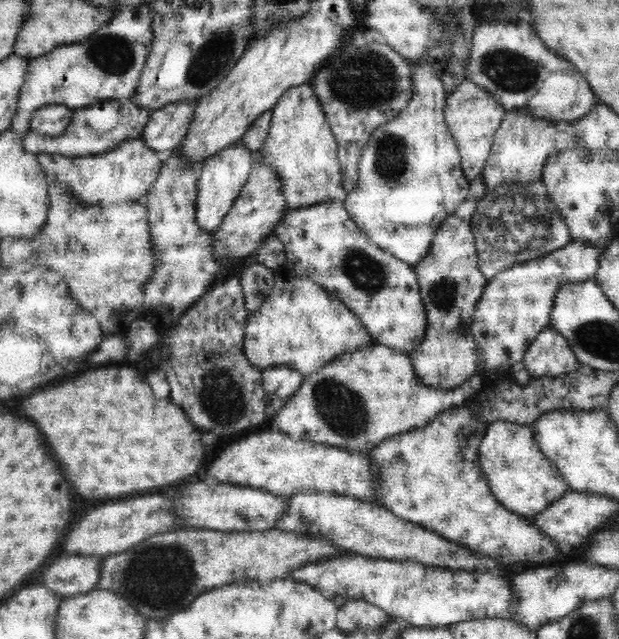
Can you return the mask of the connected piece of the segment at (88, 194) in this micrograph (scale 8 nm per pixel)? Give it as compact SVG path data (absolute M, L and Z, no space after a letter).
M142 137L122 141L114 150L107 153L81 157L54 153L36 155L47 181L62 181L76 195L76 199L80 199L86 205L99 207L127 200L137 201L140 196L148 194L163 165L158 153L144 144Z

